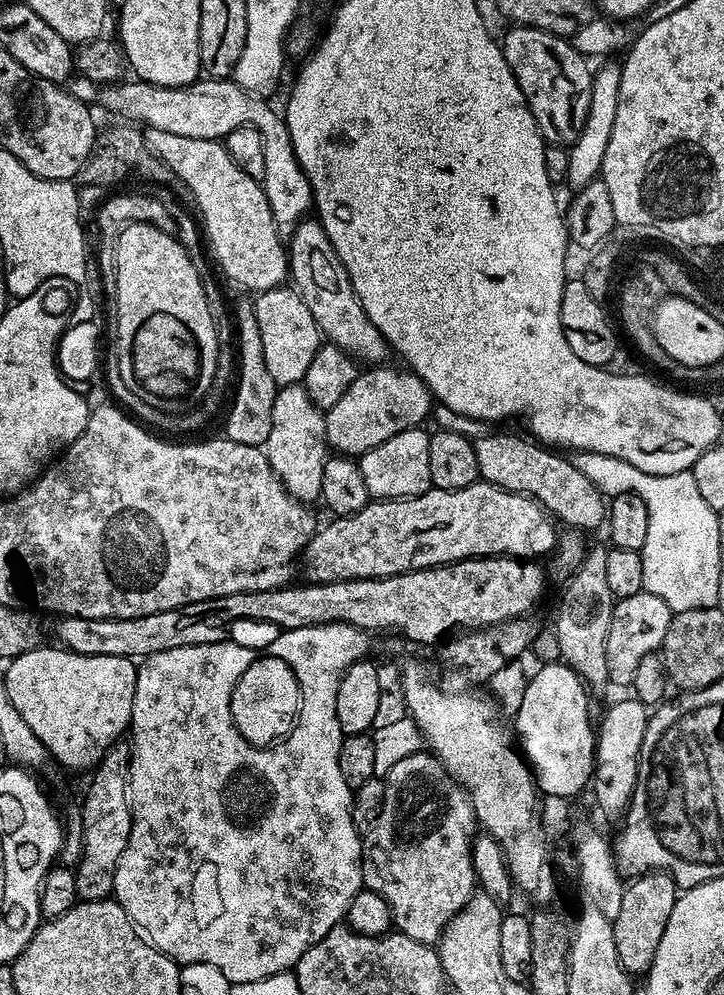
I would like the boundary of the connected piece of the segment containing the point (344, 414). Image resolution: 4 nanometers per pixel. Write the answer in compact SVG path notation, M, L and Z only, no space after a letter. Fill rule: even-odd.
M368 366L350 382L350 390L342 399L327 409L324 417L329 449L339 455L359 458L374 446L382 446L402 430L421 427L424 419L434 412L434 397L421 376L407 367ZM365 371L365 372L364 372Z

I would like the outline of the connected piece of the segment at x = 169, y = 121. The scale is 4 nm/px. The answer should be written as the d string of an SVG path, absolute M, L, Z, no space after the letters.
M76 74L67 81L66 87L71 96L78 98L84 104L92 106L95 105L94 102L97 100L106 111L120 116L116 118L127 118L140 126L167 130L169 134L182 134L182 138L223 141L228 132L234 130L239 124L252 124L254 130L258 130L258 134L262 134L262 142L266 150L266 174L262 183L266 198L270 202L270 214L274 214L274 226L280 231L281 237L291 237L292 231L300 225L300 221L313 211L312 187L292 149L288 123L285 122L283 115L277 109L275 112L268 105L269 101L265 97L248 92L242 86L236 84L236 81L232 78L197 78L185 88L163 88L157 84L145 84L143 82L128 83L117 82L101 86L95 84L90 78Z

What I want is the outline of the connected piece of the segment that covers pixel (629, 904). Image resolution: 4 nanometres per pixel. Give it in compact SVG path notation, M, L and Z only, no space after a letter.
M650 871L643 873L625 887L622 894L622 906L616 916L611 919L614 930L614 950L618 950L618 962L629 974L647 974L654 962L654 954L658 954L658 942L662 942L662 934L666 930L666 922L670 922L670 910L674 910L678 889L672 877L666 872Z

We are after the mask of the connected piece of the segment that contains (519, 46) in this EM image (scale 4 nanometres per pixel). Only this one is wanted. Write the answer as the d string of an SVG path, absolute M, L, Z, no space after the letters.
M509 27L509 32L502 36L504 57L522 90L528 103L528 109L534 114L536 124L544 135L545 141L552 146L571 146L575 144L578 134L588 117L590 110L590 90L594 79L593 69L588 69L589 61L574 47L571 39L555 36L546 30Z

